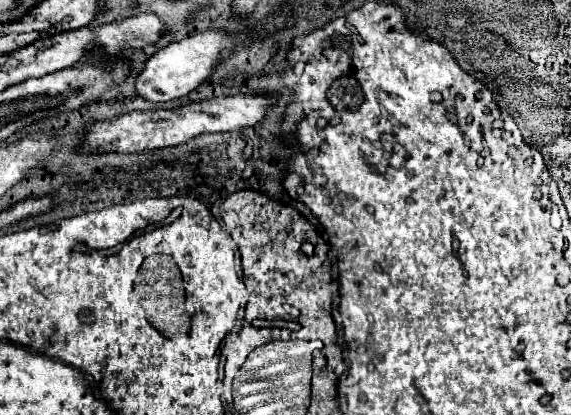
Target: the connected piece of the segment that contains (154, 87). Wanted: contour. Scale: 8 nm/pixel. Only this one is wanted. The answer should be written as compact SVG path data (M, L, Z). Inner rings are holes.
M203 31L191 37L185 37L181 41L173 41L167 47L159 49L155 55L147 57L145 67L135 79L135 91L143 99L155 101L155 103L185 97L189 91L193 91L197 85L201 85L209 77L217 57L221 53L227 55L233 49L235 49L235 41L231 41L229 37L223 37L217 31Z

